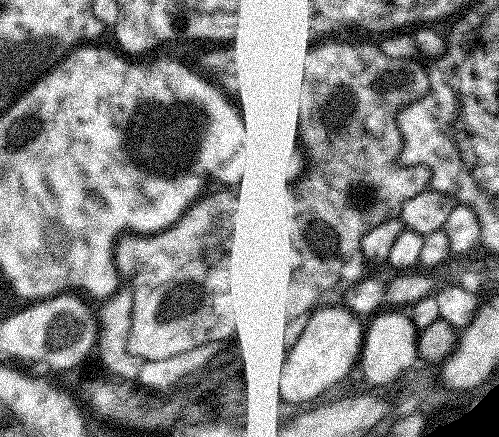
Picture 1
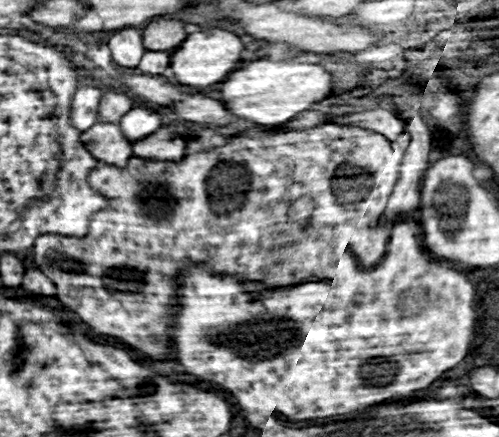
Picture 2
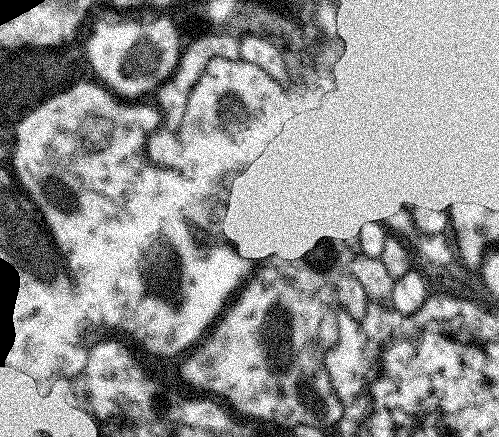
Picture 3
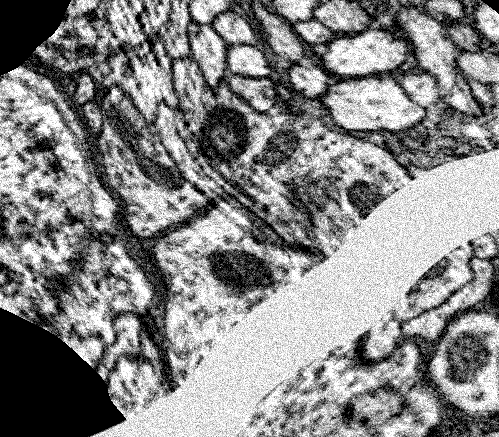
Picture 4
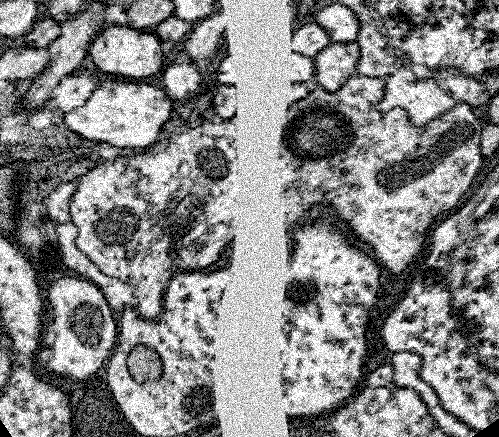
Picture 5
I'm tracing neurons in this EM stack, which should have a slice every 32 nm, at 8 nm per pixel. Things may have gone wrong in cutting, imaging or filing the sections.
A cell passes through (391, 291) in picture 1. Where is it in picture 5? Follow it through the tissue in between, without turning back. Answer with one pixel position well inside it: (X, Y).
(205, 36)

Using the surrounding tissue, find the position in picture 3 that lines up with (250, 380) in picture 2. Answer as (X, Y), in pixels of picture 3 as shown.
(130, 303)

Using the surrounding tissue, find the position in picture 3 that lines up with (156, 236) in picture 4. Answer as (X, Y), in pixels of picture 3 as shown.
(179, 355)

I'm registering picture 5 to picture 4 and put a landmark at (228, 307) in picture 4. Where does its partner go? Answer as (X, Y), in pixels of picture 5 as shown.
(307, 329)

